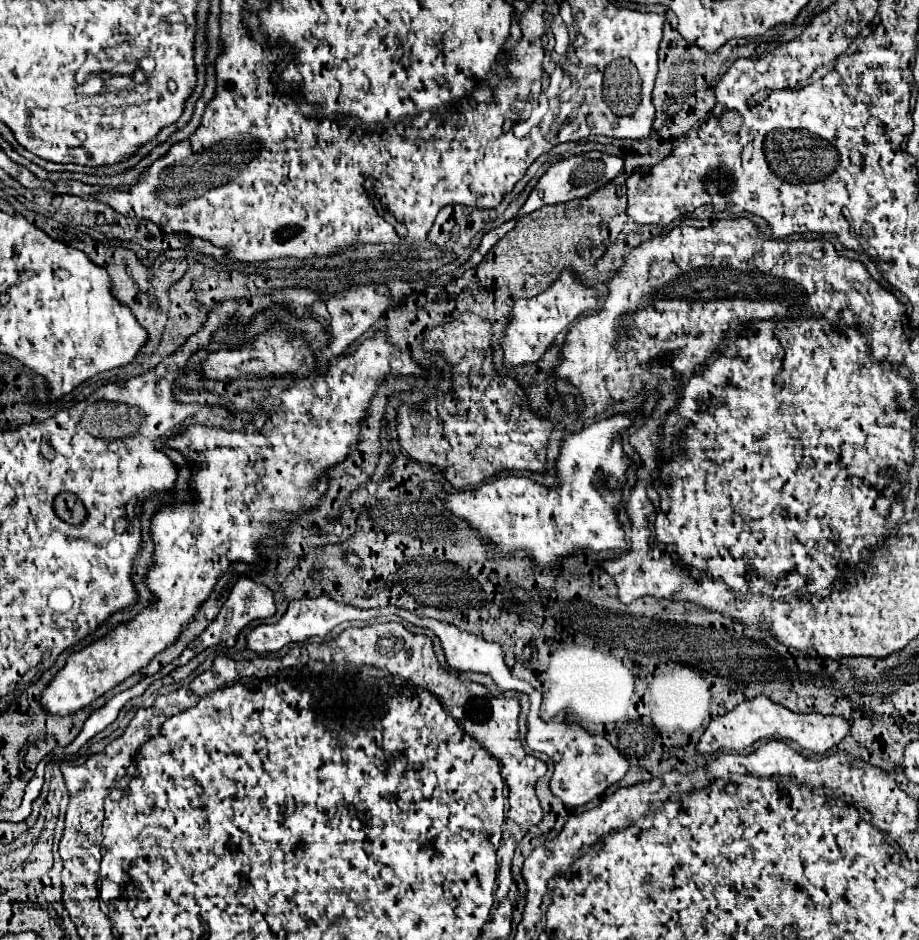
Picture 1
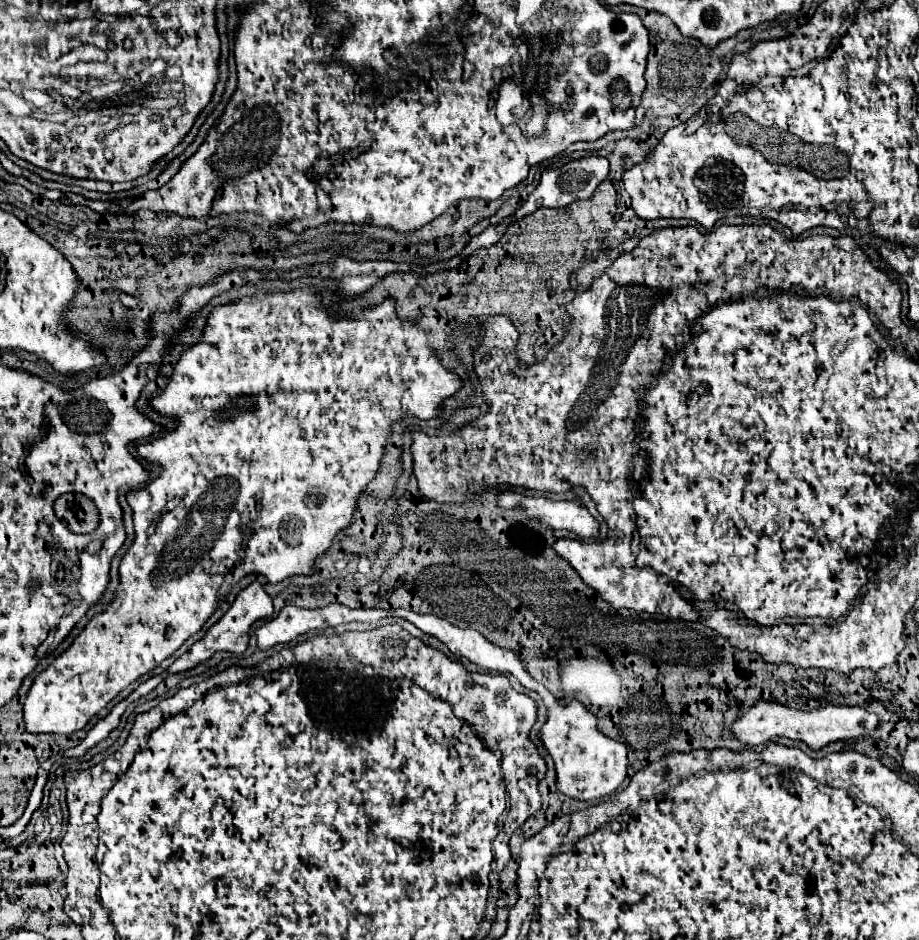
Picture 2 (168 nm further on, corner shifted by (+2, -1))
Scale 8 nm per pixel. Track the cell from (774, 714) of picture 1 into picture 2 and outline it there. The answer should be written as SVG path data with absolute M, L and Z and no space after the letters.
M757 702L755 706L751 706L745 712L745 716L741 716L733 724L733 732L735 732L737 740L741 740L745 744L763 744L775 736L785 736L785 738L801 740L809 748L819 750L819 748L827 746L829 742L867 736L877 726L879 726L877 716L873 712L867 712L861 706L833 706L833 704L829 704L823 708L815 708L815 710L795 710L795 708L775 704L775 702Z

